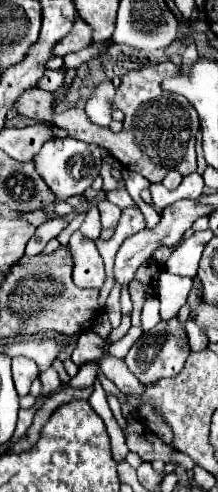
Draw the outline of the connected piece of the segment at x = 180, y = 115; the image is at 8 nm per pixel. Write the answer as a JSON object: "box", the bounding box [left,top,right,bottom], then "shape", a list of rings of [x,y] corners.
{"box":[18,62,198,182],"shape":[[[162,62],[162,64],[148,64],[140,70],[130,70],[122,76],[122,84],[118,86],[118,108],[126,114],[124,128],[114,134],[108,127],[101,127],[88,120],[84,108],[70,108],[62,114],[52,112],[48,106],[48,92],[34,88],[28,90],[22,98],[18,98],[18,112],[34,118],[38,122],[50,122],[68,132],[68,138],[76,138],[90,144],[102,144],[122,166],[132,172],[142,174],[146,180],[162,182],[168,170],[178,170],[180,174],[196,172],[196,154],[194,142],[198,132],[198,114],[194,106],[186,98],[178,98],[176,94],[166,94],[160,88],[160,82],[176,74],[176,64]]]}

